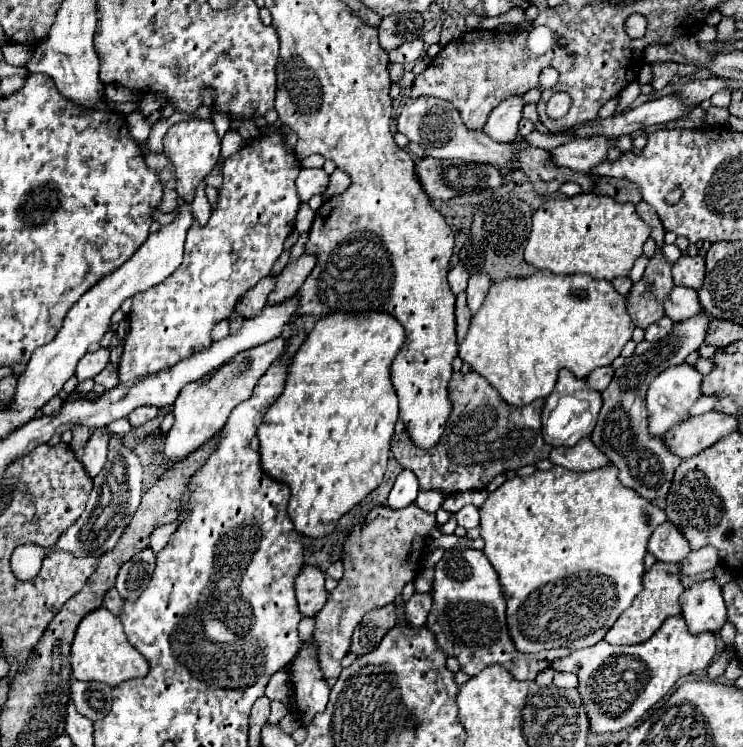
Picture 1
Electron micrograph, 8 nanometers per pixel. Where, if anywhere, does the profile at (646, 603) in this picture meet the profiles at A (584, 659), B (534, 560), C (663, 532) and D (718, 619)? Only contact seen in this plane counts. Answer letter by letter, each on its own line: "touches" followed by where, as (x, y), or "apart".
A: touches (646, 639)
B: touches (629, 605)
C: touches (668, 562)
D: touches (679, 602)

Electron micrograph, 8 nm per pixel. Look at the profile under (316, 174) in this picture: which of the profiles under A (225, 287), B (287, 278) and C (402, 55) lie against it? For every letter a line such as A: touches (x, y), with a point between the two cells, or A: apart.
A: touches (295, 185)
B: apart
C: apart

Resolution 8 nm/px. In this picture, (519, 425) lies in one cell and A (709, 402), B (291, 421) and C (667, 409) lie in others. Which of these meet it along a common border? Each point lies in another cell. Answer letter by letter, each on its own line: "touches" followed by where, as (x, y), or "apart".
A: apart
B: touches (390, 443)
C: apart

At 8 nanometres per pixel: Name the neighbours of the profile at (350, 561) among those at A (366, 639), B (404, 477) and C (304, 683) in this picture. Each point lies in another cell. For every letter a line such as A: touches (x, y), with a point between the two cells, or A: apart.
A: touches (361, 620)
B: touches (401, 508)
C: touches (318, 664)

